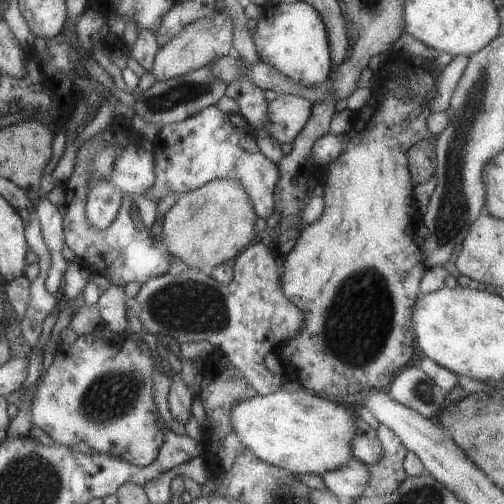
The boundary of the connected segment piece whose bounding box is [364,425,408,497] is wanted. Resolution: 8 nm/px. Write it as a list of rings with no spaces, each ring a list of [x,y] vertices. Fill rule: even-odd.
[[[380,425],[377,428],[377,438],[386,454],[378,464],[369,467],[371,477],[364,491],[366,497],[393,493],[407,477],[403,462],[408,450],[398,436],[387,426]]]

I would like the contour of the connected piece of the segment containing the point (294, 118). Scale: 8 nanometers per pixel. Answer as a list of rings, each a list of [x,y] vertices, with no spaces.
[[[278,95],[268,105],[265,129],[280,143],[293,142],[306,126],[313,104],[298,95]]]

